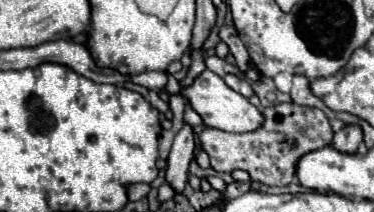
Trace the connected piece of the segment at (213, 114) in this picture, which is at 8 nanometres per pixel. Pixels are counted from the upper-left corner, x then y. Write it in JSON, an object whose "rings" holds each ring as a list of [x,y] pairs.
{"rings":[[[207,68],[201,72],[201,76],[193,80],[191,86],[181,86],[181,96],[187,100],[187,104],[201,116],[203,124],[209,128],[217,128],[223,132],[251,132],[263,124],[261,112],[245,96],[241,96],[239,92],[223,84],[223,78],[219,78]]]}

